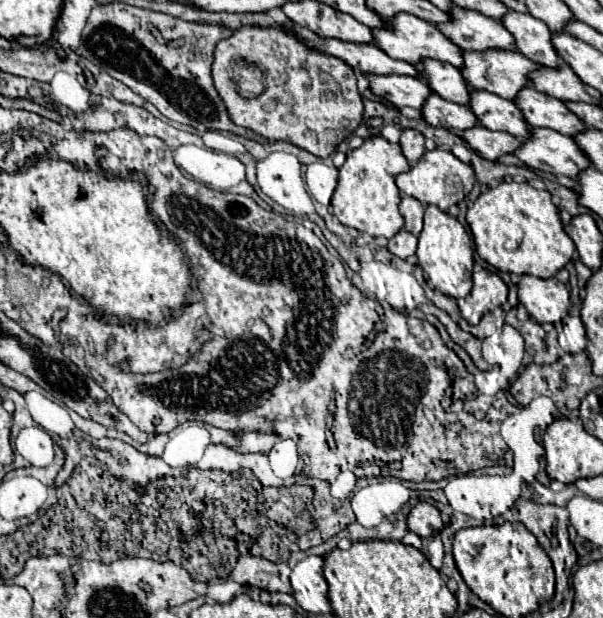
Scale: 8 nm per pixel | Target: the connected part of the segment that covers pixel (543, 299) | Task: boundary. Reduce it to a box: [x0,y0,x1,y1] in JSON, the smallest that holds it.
[518,276,570,324]

